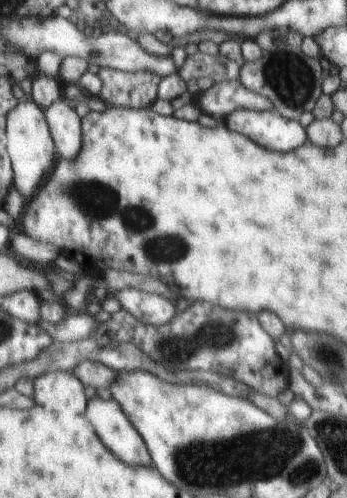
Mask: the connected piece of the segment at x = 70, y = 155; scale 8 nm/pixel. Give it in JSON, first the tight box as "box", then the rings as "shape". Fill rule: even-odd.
{"box":[45,99,84,162],"shape":[[[62,99],[46,109],[45,114],[58,156],[74,162],[80,156],[82,146],[84,146],[82,118],[76,114],[76,110],[66,100]]]}

